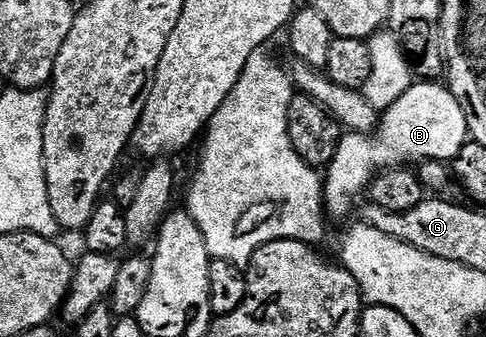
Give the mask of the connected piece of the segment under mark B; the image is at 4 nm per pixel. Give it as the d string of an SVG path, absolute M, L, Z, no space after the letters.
M415 83L407 90L406 93L401 93L399 99L390 107L390 109L384 110L380 114L380 124L375 130L375 135L368 133L352 133L346 132L342 136L339 143L339 151L335 151L335 159L330 165L327 166L327 172L323 177L323 196L325 199L325 207L330 218L333 217L345 217L353 209L353 204L357 201L357 196L364 194L369 188L369 184L372 183L373 178L378 176L382 171L392 170L394 167L405 167L408 161L417 161L416 163L424 163L426 161L444 161L446 163L452 163L459 155L459 151L470 140L469 128L467 127L467 119L465 118L465 108L460 105L455 99L455 95L444 84L441 83Z

